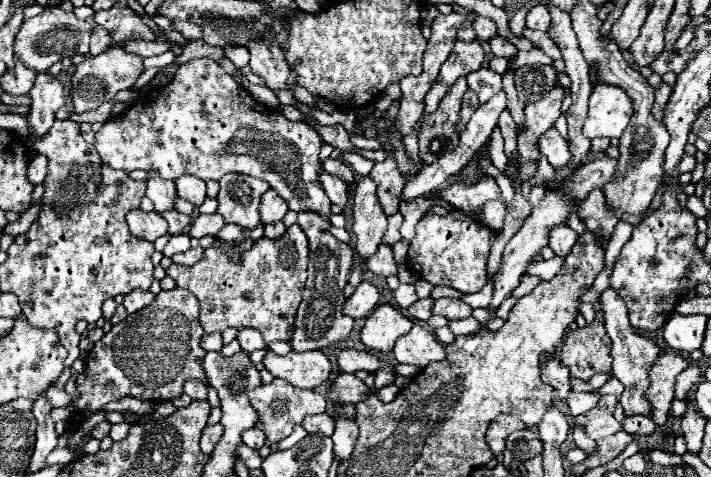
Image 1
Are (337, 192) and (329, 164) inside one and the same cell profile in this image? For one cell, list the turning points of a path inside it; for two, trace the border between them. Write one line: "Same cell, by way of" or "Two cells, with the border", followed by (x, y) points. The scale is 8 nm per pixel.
Two cells, with the border (323, 169), (328, 174), (341, 178), (344, 182), (346, 182), (346, 184), (349, 184), (349, 187), (351, 189)

